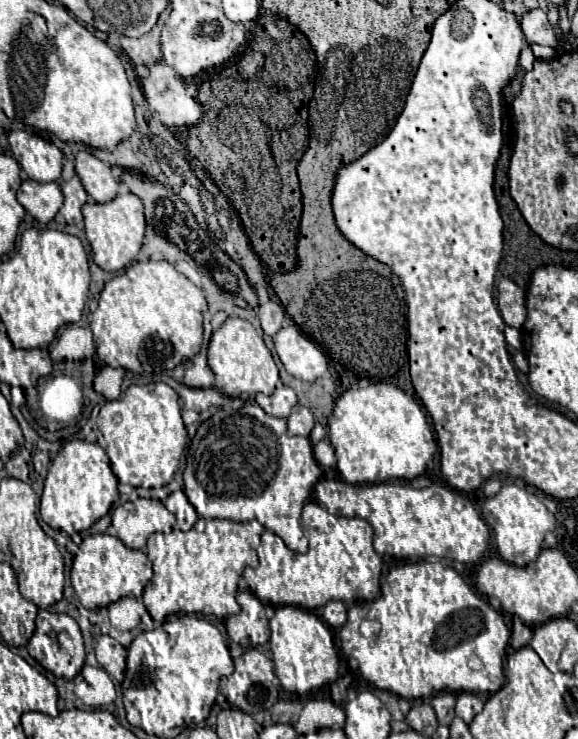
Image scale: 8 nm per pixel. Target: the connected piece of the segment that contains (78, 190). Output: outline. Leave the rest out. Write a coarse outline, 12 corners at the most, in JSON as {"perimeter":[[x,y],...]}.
{"perimeter":[[78,176],[62,184],[68,224],[82,226],[82,206],[88,194]]}

